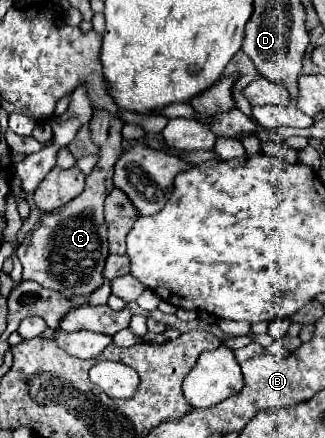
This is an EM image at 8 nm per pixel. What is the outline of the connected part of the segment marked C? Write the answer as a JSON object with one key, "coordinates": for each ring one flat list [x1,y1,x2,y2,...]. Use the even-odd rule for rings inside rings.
{"coordinates":[[95,109,91,119,93,143,101,147,99,163,91,175,87,175,85,191,73,201,61,205,59,209,45,213,39,221,39,227,31,231,27,241,27,251,17,251,17,257,23,265,23,279,33,279,41,287,61,291,65,295,89,295,103,283,103,265,109,255,107,251,107,227,103,221,103,201,113,189,113,167,121,155,119,143,119,125,123,119,109,111]]}

